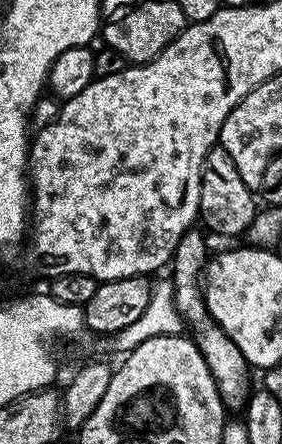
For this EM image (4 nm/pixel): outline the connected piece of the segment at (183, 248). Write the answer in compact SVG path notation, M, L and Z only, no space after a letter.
M194 226L188 229L184 236L181 236L169 263L170 269L173 268L169 279L175 286L177 312L183 318L183 325L191 341L195 343L201 356L205 356L205 364L209 364L209 372L217 384L217 392L221 396L223 405L231 412L242 411L253 390L250 374L252 371L249 369L249 363L245 360L241 348L237 348L237 344L233 344L233 340L229 340L226 332L219 327L217 320L213 320L207 307L207 301L203 299L204 270L209 261L204 235L206 236L206 233L200 227Z

